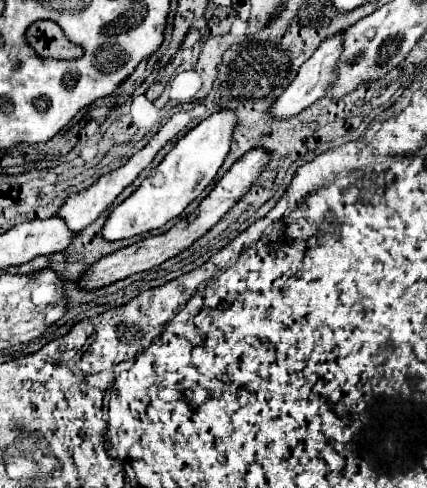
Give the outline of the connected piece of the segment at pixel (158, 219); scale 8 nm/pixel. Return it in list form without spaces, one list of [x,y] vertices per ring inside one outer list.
[[[216,112],[188,130],[166,158],[152,170],[152,174],[134,190],[122,204],[118,204],[102,226],[104,240],[124,240],[162,228],[168,220],[180,216],[184,208],[196,200],[202,190],[214,180],[226,154],[230,152],[230,134],[234,130],[234,112]]]

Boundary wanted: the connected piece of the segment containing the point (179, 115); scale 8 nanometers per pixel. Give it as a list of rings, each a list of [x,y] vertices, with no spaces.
[[[176,112],[176,114],[172,114],[172,118],[154,134],[154,138],[152,138],[140,152],[136,152],[136,154],[134,154],[124,166],[120,166],[118,170],[114,170],[114,172],[110,172],[110,174],[104,174],[98,182],[94,182],[94,184],[88,186],[86,190],[76,192],[76,194],[70,194],[70,196],[66,198],[66,202],[60,206],[60,210],[56,212],[56,216],[62,218],[62,220],[66,222],[66,226],[68,226],[72,232],[80,232],[82,228],[90,226],[106,208],[112,206],[112,202],[118,198],[118,194],[120,194],[126,186],[130,186],[130,184],[136,180],[136,176],[154,160],[154,156],[162,150],[162,146],[164,146],[166,142],[170,142],[174,136],[178,136],[180,130],[186,128],[188,122],[190,122],[190,114],[188,114],[188,112]]]

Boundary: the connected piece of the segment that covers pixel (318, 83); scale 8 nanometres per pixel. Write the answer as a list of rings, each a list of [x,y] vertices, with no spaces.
[[[334,34],[332,38],[328,38],[326,42],[320,44],[320,48],[300,66],[300,72],[298,76],[294,78],[294,82],[282,92],[282,96],[278,96],[278,100],[270,106],[270,116],[274,120],[288,120],[290,116],[296,116],[298,112],[306,110],[308,106],[312,106],[316,100],[320,100],[324,94],[326,94],[326,88],[330,86],[330,80],[334,80],[336,76],[336,70],[334,70],[334,64],[338,60],[342,52],[342,36],[340,34]]]

